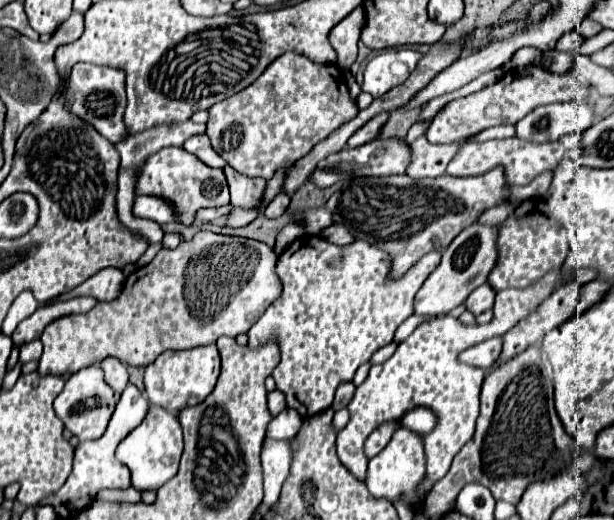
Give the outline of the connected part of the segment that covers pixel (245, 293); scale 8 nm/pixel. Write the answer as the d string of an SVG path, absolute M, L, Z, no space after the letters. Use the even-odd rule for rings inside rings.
M211 231L197 233L191 241L183 241L177 249L161 249L149 265L127 275L119 299L111 303L97 303L89 313L67 315L47 325L41 335L43 355L37 372L40 375L71 375L83 367L103 361L105 357L115 357L125 365L145 367L167 349L193 349L215 343L223 335L237 337L247 333L259 315L263 315L267 305L279 297L281 283L275 275L275 263L277 255L273 247L253 239L215 235Z

